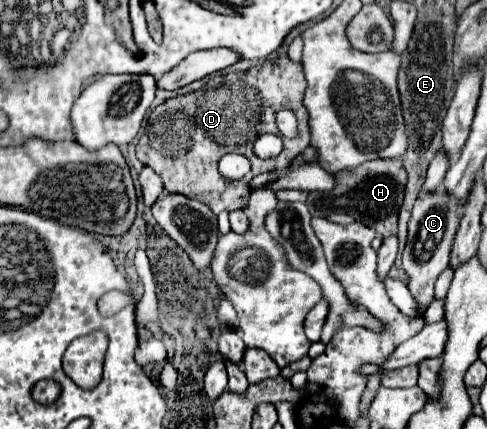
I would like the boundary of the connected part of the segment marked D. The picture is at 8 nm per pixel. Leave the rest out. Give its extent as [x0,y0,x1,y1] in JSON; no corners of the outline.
[136,58,310,214]

